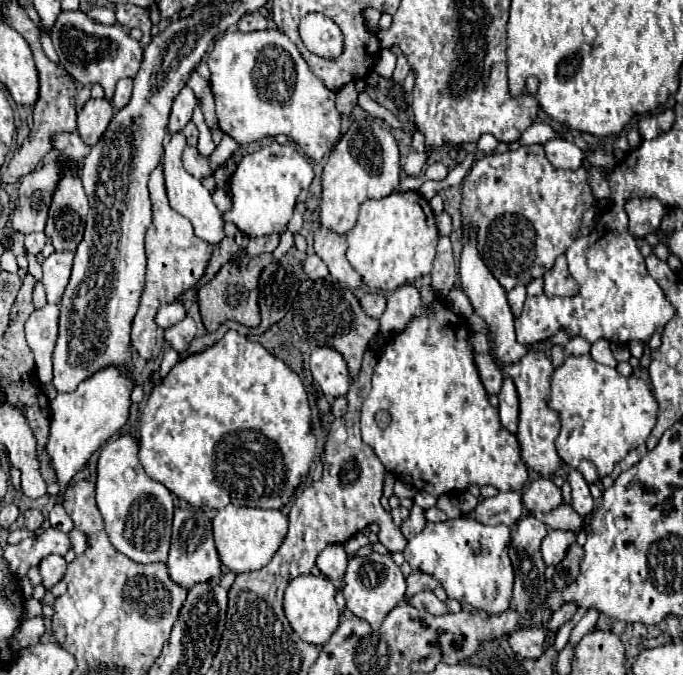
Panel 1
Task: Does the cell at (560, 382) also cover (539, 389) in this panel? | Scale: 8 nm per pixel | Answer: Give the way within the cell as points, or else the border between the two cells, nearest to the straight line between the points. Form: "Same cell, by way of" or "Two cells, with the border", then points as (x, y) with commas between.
Two cells, with the border (554, 368), (550, 382), (551, 396), (549, 405), (560, 417), (560, 433), (555, 439), (555, 447), (563, 464)

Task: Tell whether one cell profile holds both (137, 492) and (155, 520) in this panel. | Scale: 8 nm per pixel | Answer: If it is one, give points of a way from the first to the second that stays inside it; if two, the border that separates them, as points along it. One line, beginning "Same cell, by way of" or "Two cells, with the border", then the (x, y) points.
Same cell, by way of (145, 506)

